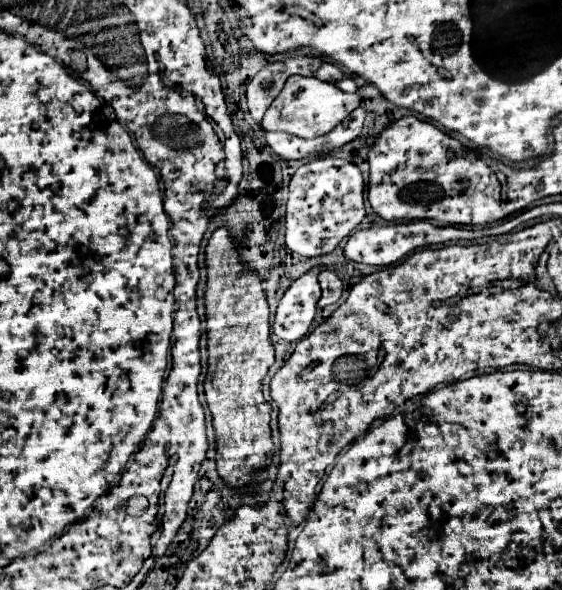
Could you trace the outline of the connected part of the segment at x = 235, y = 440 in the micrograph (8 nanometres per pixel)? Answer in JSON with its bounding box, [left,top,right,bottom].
[204,227,274,487]

